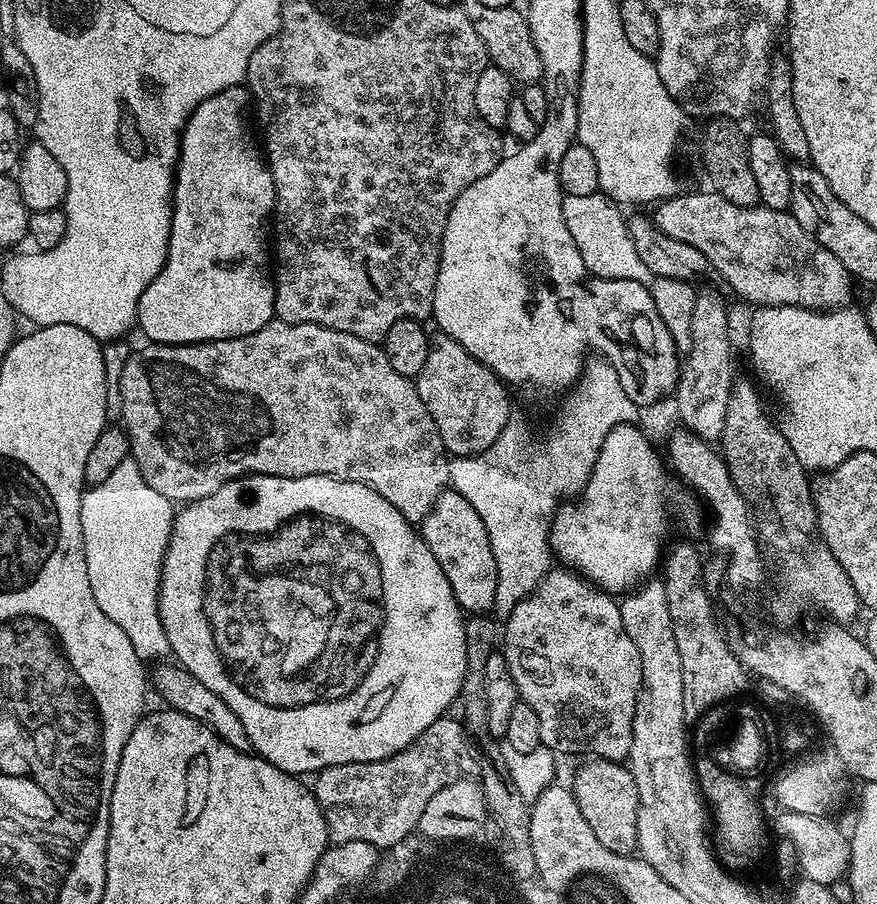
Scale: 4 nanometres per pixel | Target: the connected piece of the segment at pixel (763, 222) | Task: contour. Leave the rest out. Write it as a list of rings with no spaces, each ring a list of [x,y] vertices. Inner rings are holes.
[[[711,190],[677,194],[657,208],[656,227],[670,238],[697,248],[714,272],[716,268],[717,274],[752,306],[835,310],[851,301],[854,277],[826,246],[798,226],[791,211],[734,206]]]

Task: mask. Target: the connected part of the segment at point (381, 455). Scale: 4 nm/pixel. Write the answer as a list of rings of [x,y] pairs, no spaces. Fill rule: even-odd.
[[[273,318],[266,326],[262,326],[262,330],[258,330],[254,334],[246,334],[238,338],[226,338],[225,340],[208,340],[204,344],[166,344],[157,342],[157,344],[148,344],[141,352],[132,352],[125,363],[125,368],[121,372],[120,378],[121,390],[121,414],[123,431],[128,433],[128,447],[130,449],[131,459],[135,460],[138,470],[142,474],[142,478],[146,478],[146,482],[154,490],[158,490],[158,494],[162,494],[162,498],[173,502],[191,502],[201,500],[210,494],[214,494],[214,490],[218,490],[225,484],[227,480],[237,480],[239,476],[251,476],[253,474],[266,474],[267,476],[281,476],[282,478],[298,478],[299,476],[313,476],[314,474],[322,474],[323,476],[337,476],[343,480],[350,482],[362,482],[366,486],[370,486],[374,490],[378,490],[378,494],[382,494],[382,498],[386,498],[386,502],[390,502],[390,506],[394,506],[394,510],[398,510],[398,514],[402,514],[402,518],[406,518],[413,526],[419,525],[425,518],[426,514],[430,514],[430,510],[434,506],[434,502],[449,487],[448,482],[448,461],[450,454],[444,449],[442,438],[438,434],[438,426],[434,426],[434,418],[430,418],[430,410],[426,410],[426,402],[422,402],[422,398],[418,398],[418,390],[415,383],[409,377],[398,374],[398,370],[394,370],[394,366],[390,366],[390,358],[386,358],[383,347],[379,343],[371,340],[363,340],[354,334],[346,334],[342,330],[334,330],[326,326],[318,326],[317,324],[287,324],[285,320]]]

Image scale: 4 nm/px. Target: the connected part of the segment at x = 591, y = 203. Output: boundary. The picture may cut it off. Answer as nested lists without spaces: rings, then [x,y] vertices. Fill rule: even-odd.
[[[603,194],[574,198],[565,196],[562,202],[562,218],[570,230],[570,238],[574,238],[574,246],[578,246],[578,254],[582,254],[582,262],[586,262],[586,270],[593,276],[601,276],[604,280],[633,280],[639,284],[651,285],[654,277],[642,258],[638,258],[638,250],[634,250],[634,242],[628,233],[628,221],[615,203]]]

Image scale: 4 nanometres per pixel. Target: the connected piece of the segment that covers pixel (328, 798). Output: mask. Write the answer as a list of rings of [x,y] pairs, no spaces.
[[[447,718],[435,720],[410,746],[403,748],[390,758],[382,758],[378,762],[350,762],[338,766],[326,766],[315,773],[314,791],[316,801],[324,815],[328,827],[329,841],[370,842],[377,850],[385,850],[413,835],[422,818],[422,810],[429,805],[430,798],[443,787],[460,777],[475,777],[480,771],[476,754],[472,751],[472,742],[464,731],[463,723]]]

